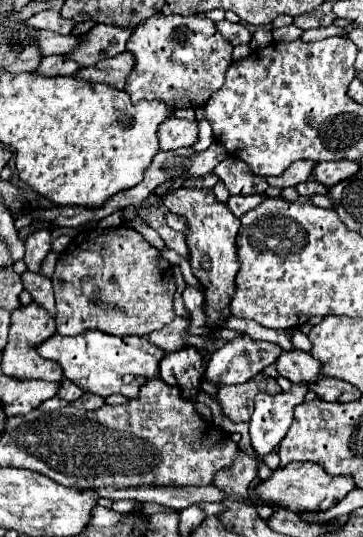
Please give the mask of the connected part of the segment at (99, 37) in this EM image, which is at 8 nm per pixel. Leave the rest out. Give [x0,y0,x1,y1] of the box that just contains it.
[67,24,133,66]

